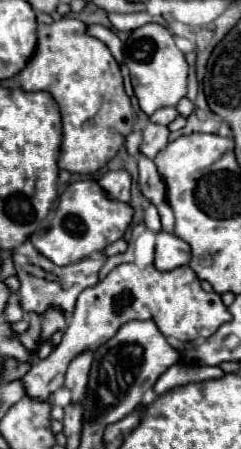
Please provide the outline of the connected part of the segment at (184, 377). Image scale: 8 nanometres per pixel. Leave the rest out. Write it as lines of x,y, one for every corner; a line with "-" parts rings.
178,363
159,377
153,390
157,395
161,395
190,382
200,383
209,379
221,378
223,375
225,372
218,366
189,366

